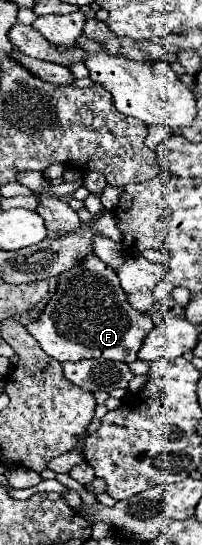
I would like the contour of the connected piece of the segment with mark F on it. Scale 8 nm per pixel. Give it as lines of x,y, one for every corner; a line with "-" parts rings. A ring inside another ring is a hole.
87,254
75,268
59,276
57,290
41,316
25,324
25,328
39,342
43,352
59,362
105,358
129,364
137,360
145,336
153,330
153,322
127,304
115,270
95,254

